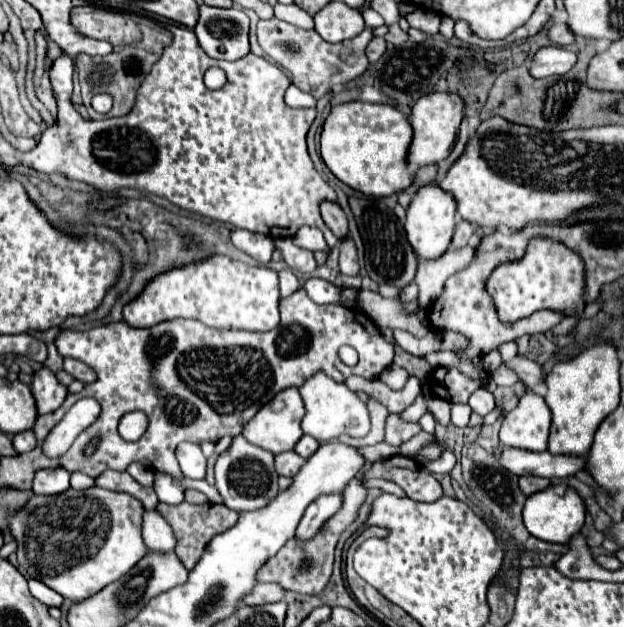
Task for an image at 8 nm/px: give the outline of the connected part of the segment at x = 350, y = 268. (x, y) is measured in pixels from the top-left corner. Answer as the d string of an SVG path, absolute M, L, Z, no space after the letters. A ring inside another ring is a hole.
M346 236L346 240L340 240L340 270L344 274L358 274L356 246L350 236Z

